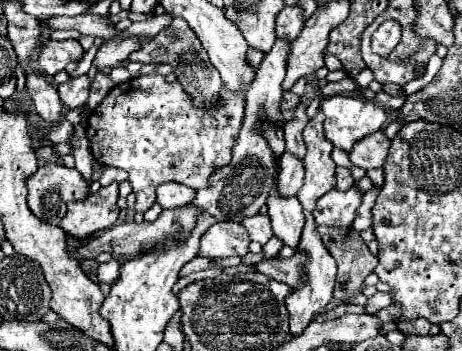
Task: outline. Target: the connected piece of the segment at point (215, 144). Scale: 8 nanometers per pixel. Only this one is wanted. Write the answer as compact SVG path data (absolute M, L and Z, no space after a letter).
M149 74L149 76L139 76L139 78L133 78L133 80L125 82L125 84L115 86L115 88L107 94L107 98L89 114L89 118L87 118L87 140L89 140L91 152L93 152L93 156L95 156L95 160L97 160L99 164L103 164L103 166L113 166L113 168L121 168L121 170L125 170L125 172L129 174L129 182L131 182L131 186L133 186L133 194L137 196L137 212L143 214L145 210L149 210L149 208L155 204L155 188L157 188L159 184L163 184L163 182L179 182L179 184L185 184L185 186L189 186L189 188L201 190L201 188L205 188L205 186L209 184L209 176L213 174L213 170L217 170L217 168L221 168L221 166L227 166L227 164L231 162L231 148L233 148L233 142L235 142L235 138L237 138L237 130L241 130L241 122L243 122L241 110L245 108L245 98L243 98L243 94L233 94L233 92L229 92L225 86L223 86L223 90L221 90L221 98L223 98L223 104L221 104L219 108L213 108L213 106L195 108L193 102L191 102L191 98L187 96L187 92L181 88L179 82L169 84L163 76L159 76L159 74Z

